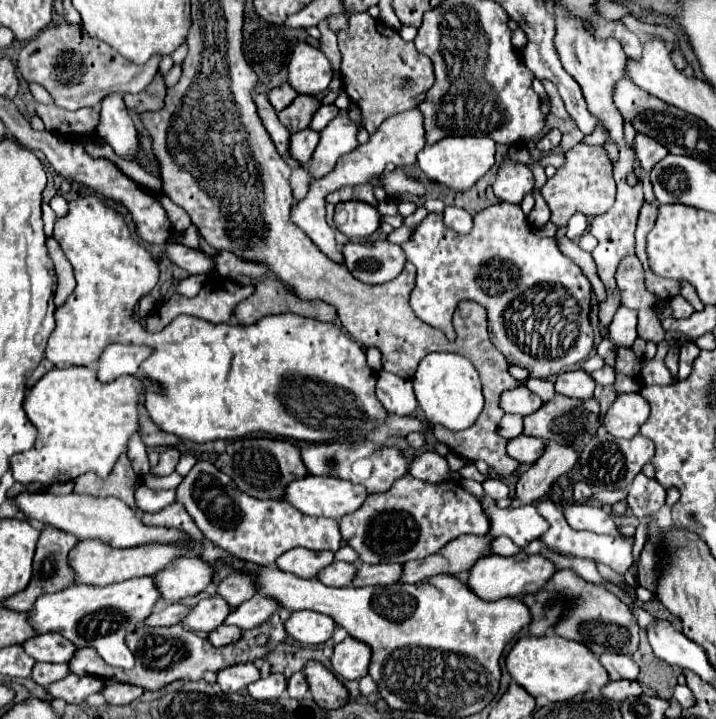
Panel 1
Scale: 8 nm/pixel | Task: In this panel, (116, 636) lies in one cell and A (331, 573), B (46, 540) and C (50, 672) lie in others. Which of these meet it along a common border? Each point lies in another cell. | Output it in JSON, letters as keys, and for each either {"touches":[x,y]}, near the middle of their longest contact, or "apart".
{"A":"apart","B":{"touches":[48,592]},"C":"apart"}

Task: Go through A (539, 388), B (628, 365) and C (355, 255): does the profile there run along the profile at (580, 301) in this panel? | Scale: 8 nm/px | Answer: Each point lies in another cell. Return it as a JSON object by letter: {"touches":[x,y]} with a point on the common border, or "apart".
{"A":{"touches":[538,378]},"B":"apart","C":{"touches":[403,252]}}

